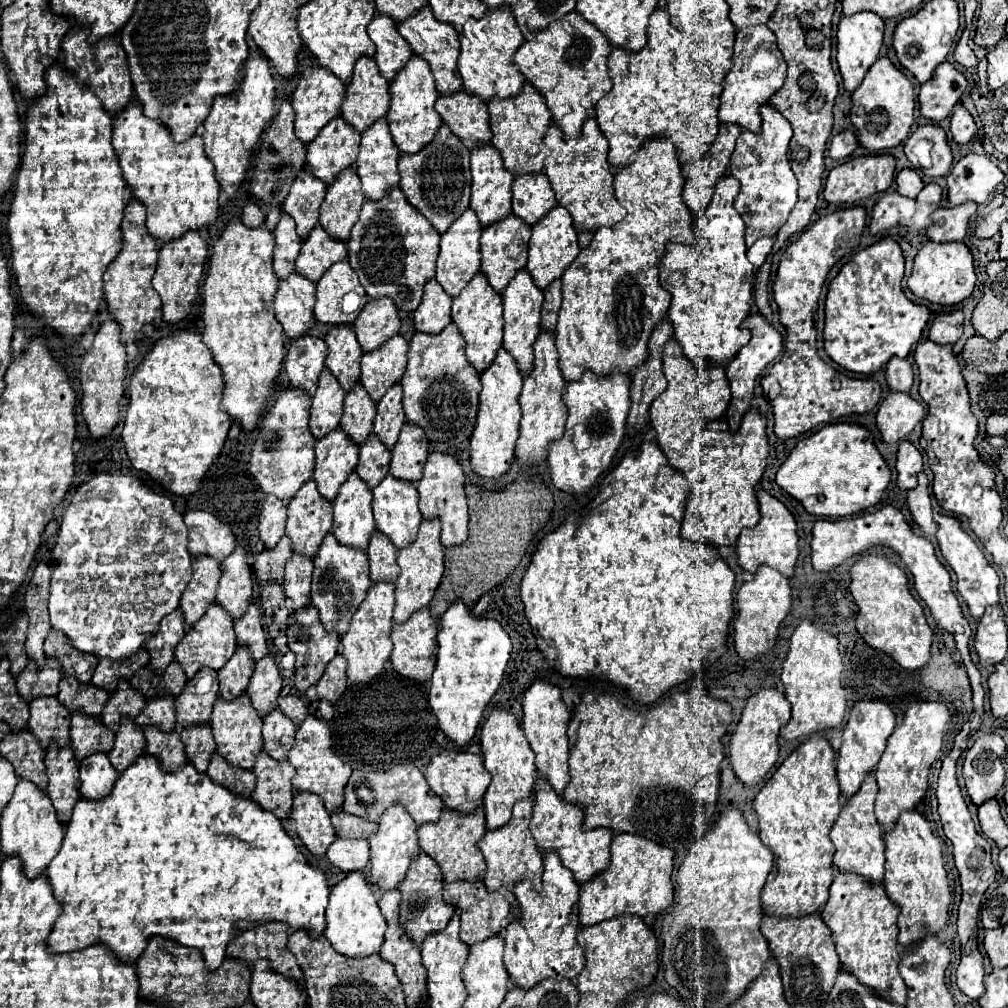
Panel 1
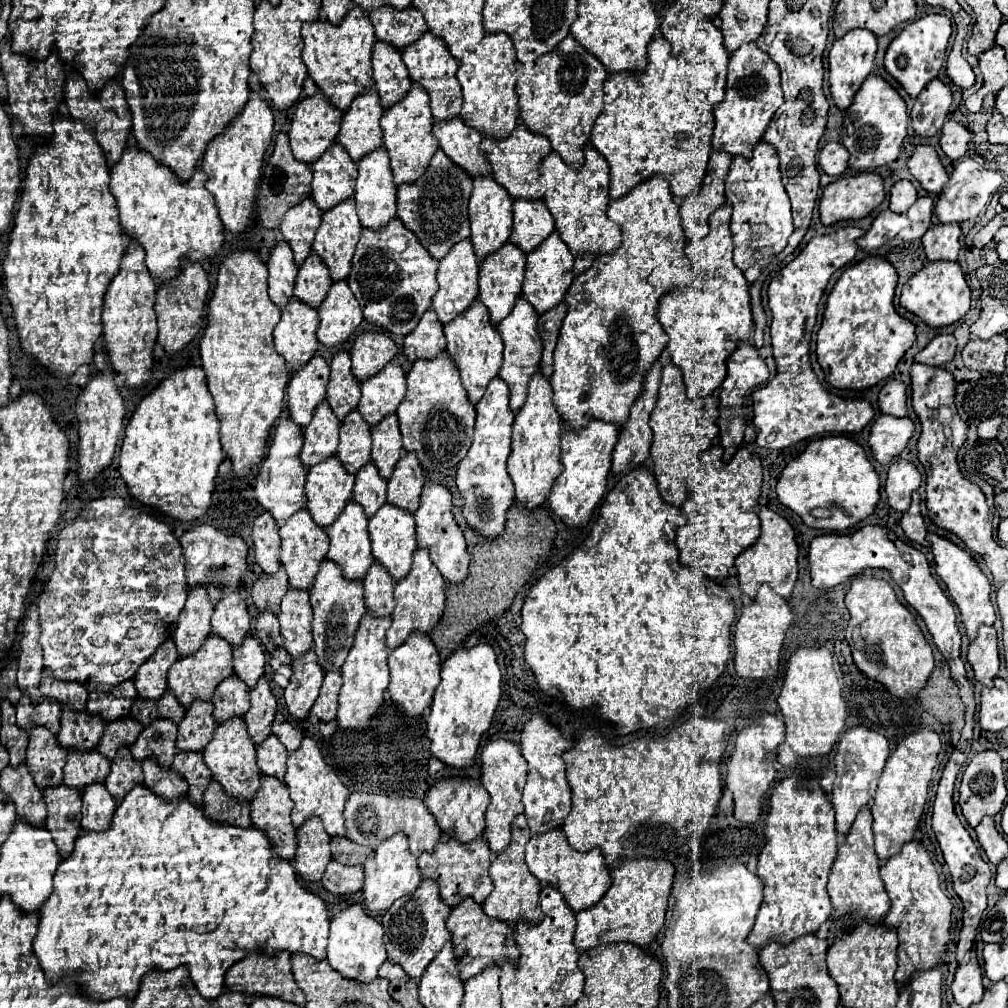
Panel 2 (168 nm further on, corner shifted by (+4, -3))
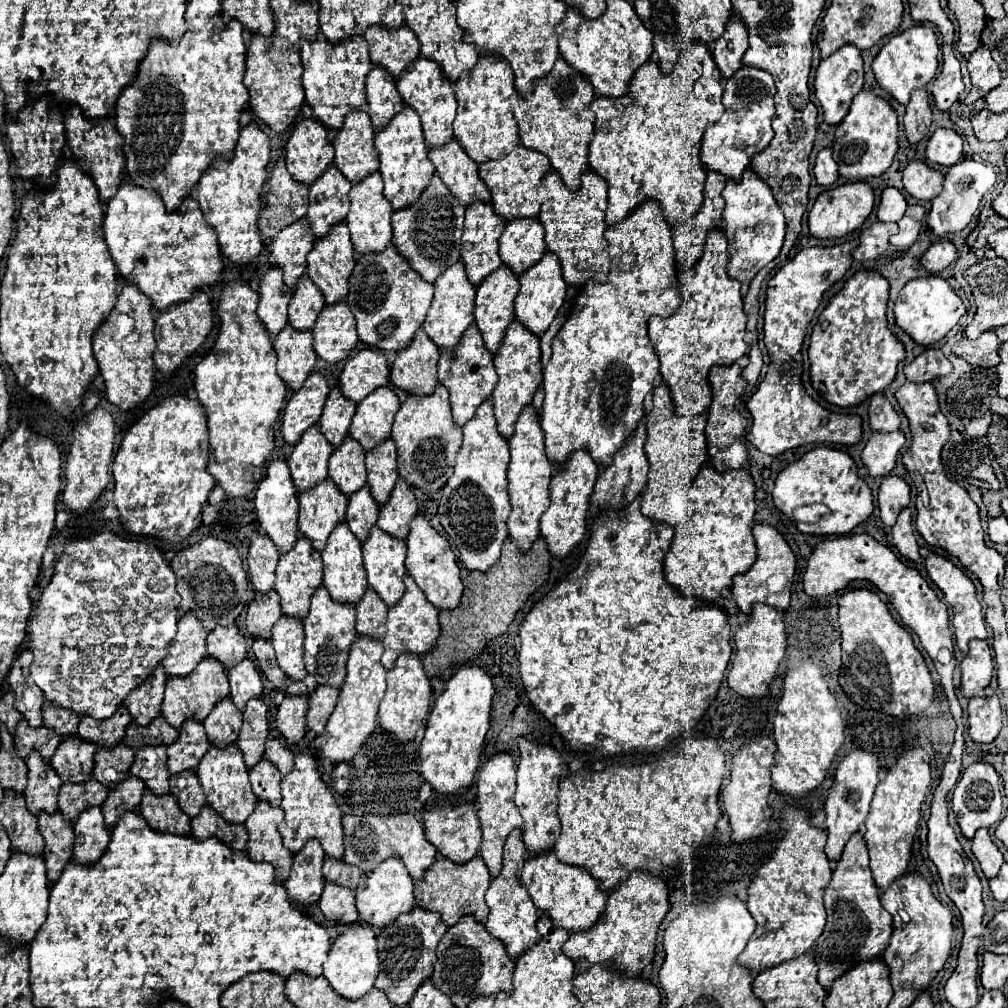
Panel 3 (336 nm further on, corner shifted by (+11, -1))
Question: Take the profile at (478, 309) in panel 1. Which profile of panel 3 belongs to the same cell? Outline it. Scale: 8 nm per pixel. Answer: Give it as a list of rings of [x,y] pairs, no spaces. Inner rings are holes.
[[[471,324],[465,330],[465,336],[461,336],[461,340],[457,342],[457,348],[453,348],[453,352],[441,352],[439,382],[449,388],[453,418],[459,426],[463,426],[467,420],[471,420],[475,416],[477,406],[487,396],[491,396],[495,382],[497,382],[497,372],[493,366],[493,354],[485,348],[485,344],[481,340],[481,332],[477,332],[475,324]]]

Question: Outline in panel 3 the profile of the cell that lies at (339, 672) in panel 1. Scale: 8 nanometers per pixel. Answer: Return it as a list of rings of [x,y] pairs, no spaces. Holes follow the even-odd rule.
[[[317,686],[315,692],[309,696],[307,724],[315,734],[321,734],[325,730],[325,724],[337,704],[337,696],[339,696],[339,690],[333,686]]]

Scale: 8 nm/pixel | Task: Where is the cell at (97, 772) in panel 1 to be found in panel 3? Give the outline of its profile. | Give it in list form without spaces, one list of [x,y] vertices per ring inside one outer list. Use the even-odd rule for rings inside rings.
[[[99,806],[83,810],[75,822],[75,848],[73,860],[79,864],[91,864],[97,860],[109,842],[109,830]]]

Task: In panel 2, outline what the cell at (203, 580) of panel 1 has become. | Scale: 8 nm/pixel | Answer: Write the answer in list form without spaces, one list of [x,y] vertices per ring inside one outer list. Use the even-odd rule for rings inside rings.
[[[196,586],[188,590],[186,606],[180,614],[178,628],[174,632],[174,644],[180,658],[186,658],[200,650],[204,640],[210,634],[210,616],[214,606],[210,604],[206,590],[202,586]]]

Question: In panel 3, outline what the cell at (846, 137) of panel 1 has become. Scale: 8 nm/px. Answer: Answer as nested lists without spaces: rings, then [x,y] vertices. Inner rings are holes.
[[[823,148],[823,150],[817,154],[817,160],[815,160],[813,172],[815,172],[817,184],[821,184],[821,186],[831,186],[831,184],[835,184],[837,178],[839,178],[839,168],[837,168],[837,164],[835,164],[831,152],[833,152],[831,148]]]

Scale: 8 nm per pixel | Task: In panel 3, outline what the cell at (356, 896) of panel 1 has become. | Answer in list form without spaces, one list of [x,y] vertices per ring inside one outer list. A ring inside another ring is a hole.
[[[353,922],[345,926],[345,932],[339,934],[329,950],[323,976],[329,980],[333,990],[345,998],[361,998],[373,988],[373,982],[379,974],[379,958],[377,958],[377,942],[371,926],[361,926],[361,922]]]

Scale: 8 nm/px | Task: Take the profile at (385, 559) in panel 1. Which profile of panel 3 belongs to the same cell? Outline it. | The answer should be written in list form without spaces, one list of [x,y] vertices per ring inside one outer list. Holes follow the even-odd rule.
[[[367,588],[367,592],[361,596],[355,608],[357,608],[357,632],[383,640],[389,608],[383,604],[381,596],[377,596],[377,592]]]

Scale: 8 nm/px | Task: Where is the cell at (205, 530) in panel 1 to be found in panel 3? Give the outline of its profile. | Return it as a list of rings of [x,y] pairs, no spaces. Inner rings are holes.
[[[207,536],[197,544],[175,552],[171,568],[177,576],[177,592],[181,596],[179,616],[193,610],[207,630],[213,630],[219,624],[233,624],[249,602],[247,574],[243,572],[241,556],[231,542]]]

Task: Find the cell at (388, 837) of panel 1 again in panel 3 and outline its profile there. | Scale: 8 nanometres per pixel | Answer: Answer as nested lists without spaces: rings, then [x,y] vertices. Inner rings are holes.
[[[389,856],[389,860],[383,860],[383,864],[377,864],[377,868],[365,876],[365,886],[357,888],[357,910],[359,918],[365,920],[371,926],[387,926],[391,924],[399,914],[411,912],[415,906],[413,896],[413,880],[409,872],[405,872],[405,866],[401,864],[399,856]]]

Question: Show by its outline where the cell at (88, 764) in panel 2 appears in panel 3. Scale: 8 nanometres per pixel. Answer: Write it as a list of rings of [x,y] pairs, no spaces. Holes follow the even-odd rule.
[[[89,778],[85,784],[61,784],[59,788],[59,808],[65,816],[65,820],[75,822],[79,812],[89,806],[101,806],[107,798],[107,788]]]

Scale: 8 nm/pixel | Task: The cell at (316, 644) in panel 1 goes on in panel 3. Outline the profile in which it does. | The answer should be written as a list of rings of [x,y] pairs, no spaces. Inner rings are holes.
[[[299,694],[299,696],[285,696],[283,702],[279,704],[275,722],[289,746],[293,746],[305,734],[307,702],[309,702],[309,694]]]

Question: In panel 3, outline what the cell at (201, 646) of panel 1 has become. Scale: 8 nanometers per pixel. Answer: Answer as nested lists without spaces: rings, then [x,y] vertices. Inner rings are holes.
[[[205,656],[201,664],[189,674],[189,676],[169,676],[165,684],[165,696],[163,696],[163,716],[173,724],[177,730],[187,718],[205,720],[205,716],[211,712],[211,708],[221,700],[229,696],[229,682],[227,682],[227,670],[217,664],[217,660],[209,660]]]

